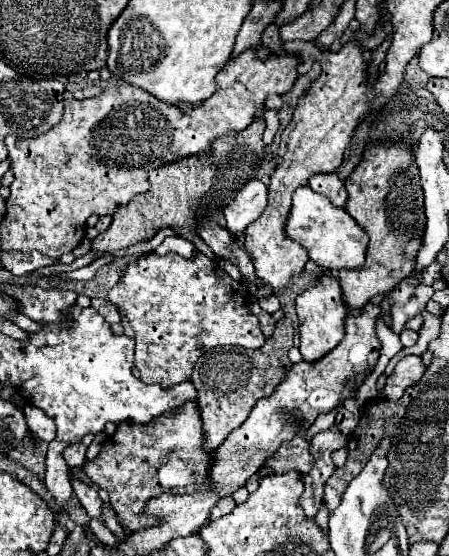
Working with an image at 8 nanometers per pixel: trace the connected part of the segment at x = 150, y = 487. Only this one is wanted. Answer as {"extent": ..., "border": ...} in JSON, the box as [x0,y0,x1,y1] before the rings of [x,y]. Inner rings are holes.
{"extent":[84,403,210,531],"border":[[[186,403],[178,415],[160,415],[150,423],[120,423],[116,433],[110,435],[98,457],[84,465],[84,473],[90,481],[98,487],[104,487],[110,495],[110,503],[118,513],[120,525],[130,531],[138,531],[144,525],[154,525],[154,519],[144,519],[142,509],[148,499],[164,493],[194,493],[208,489],[208,465],[210,465],[210,451],[202,449],[202,423],[200,423],[200,409],[196,403]]]}

